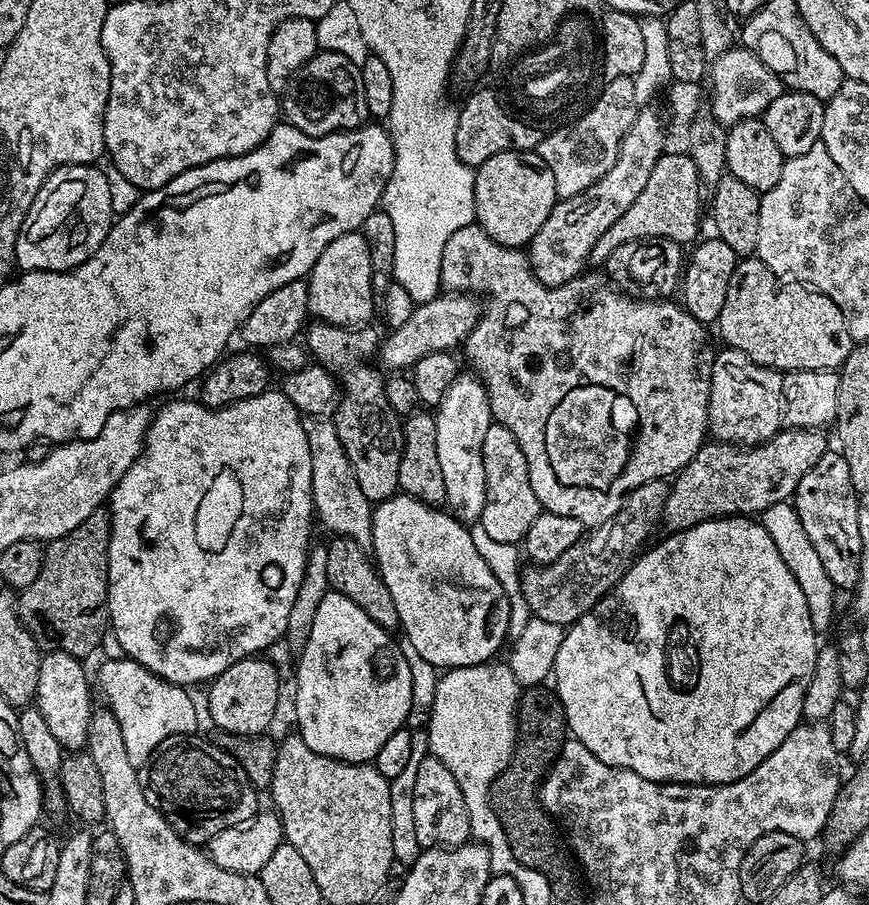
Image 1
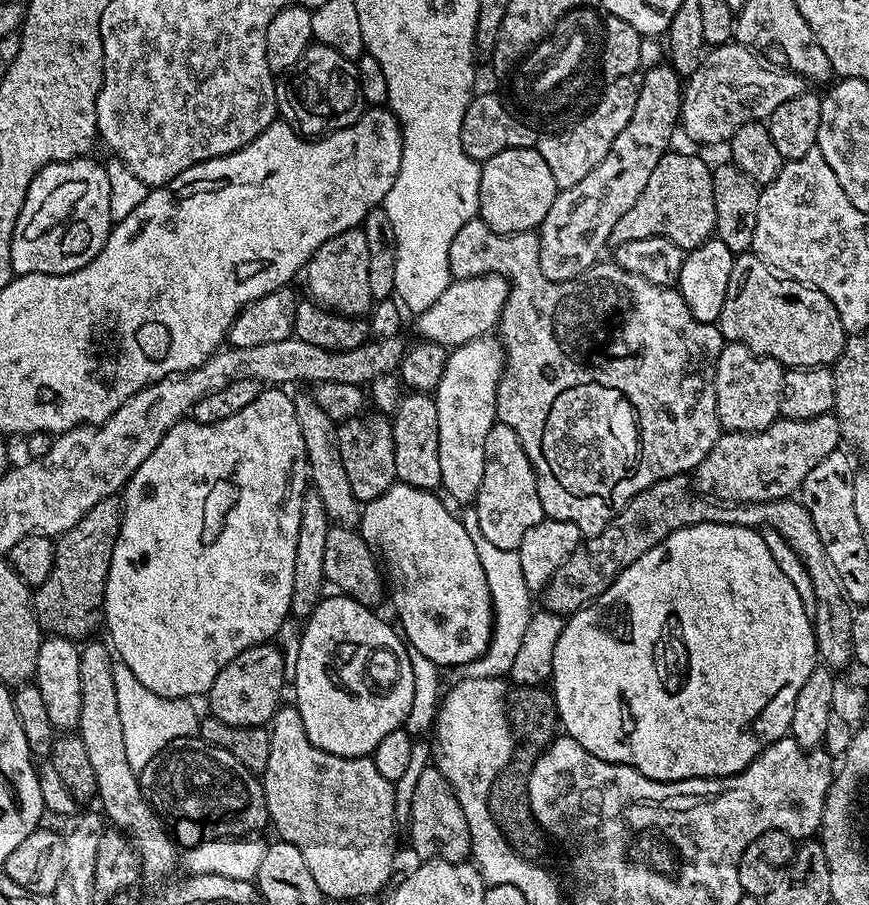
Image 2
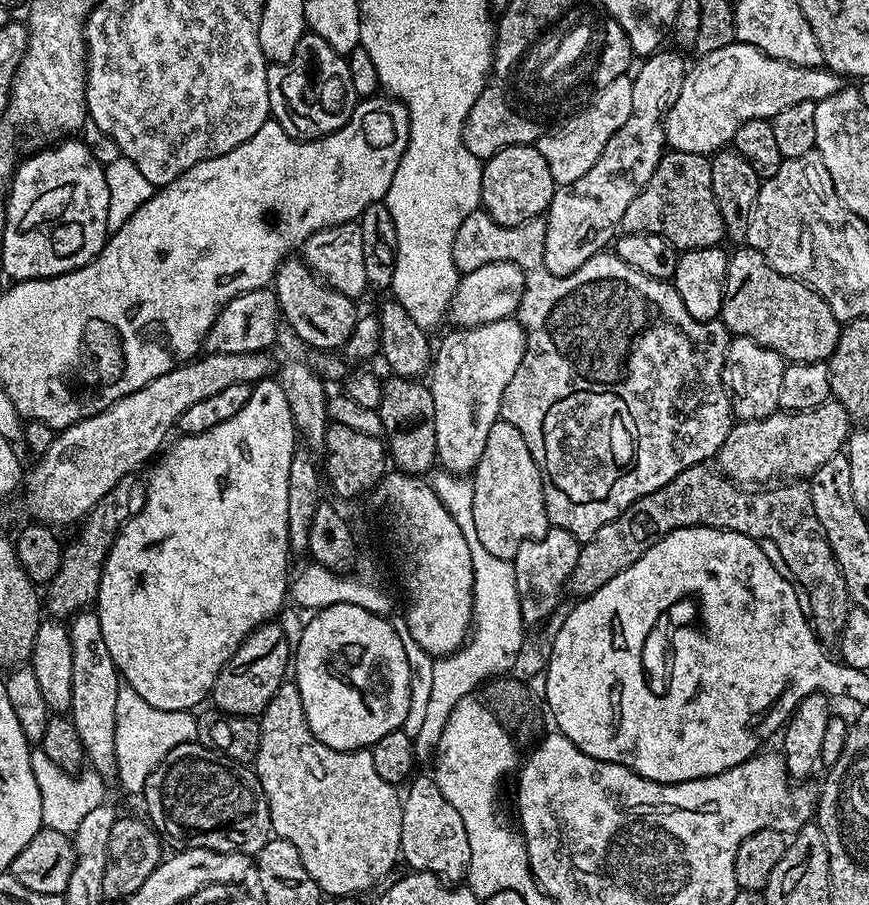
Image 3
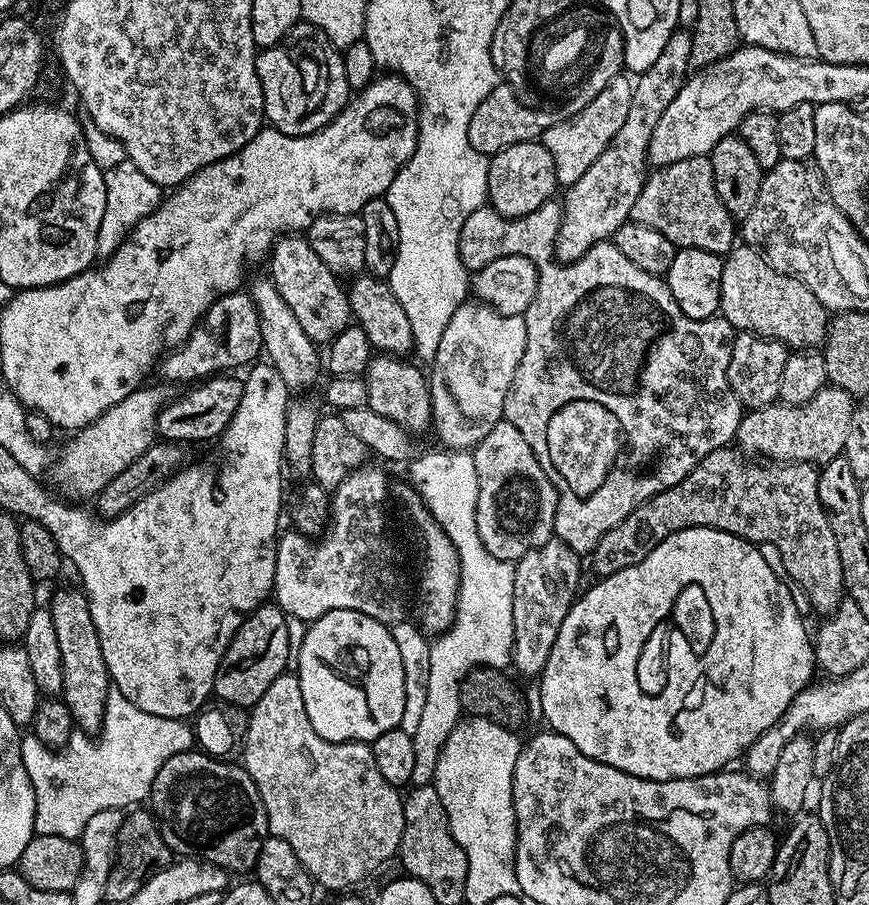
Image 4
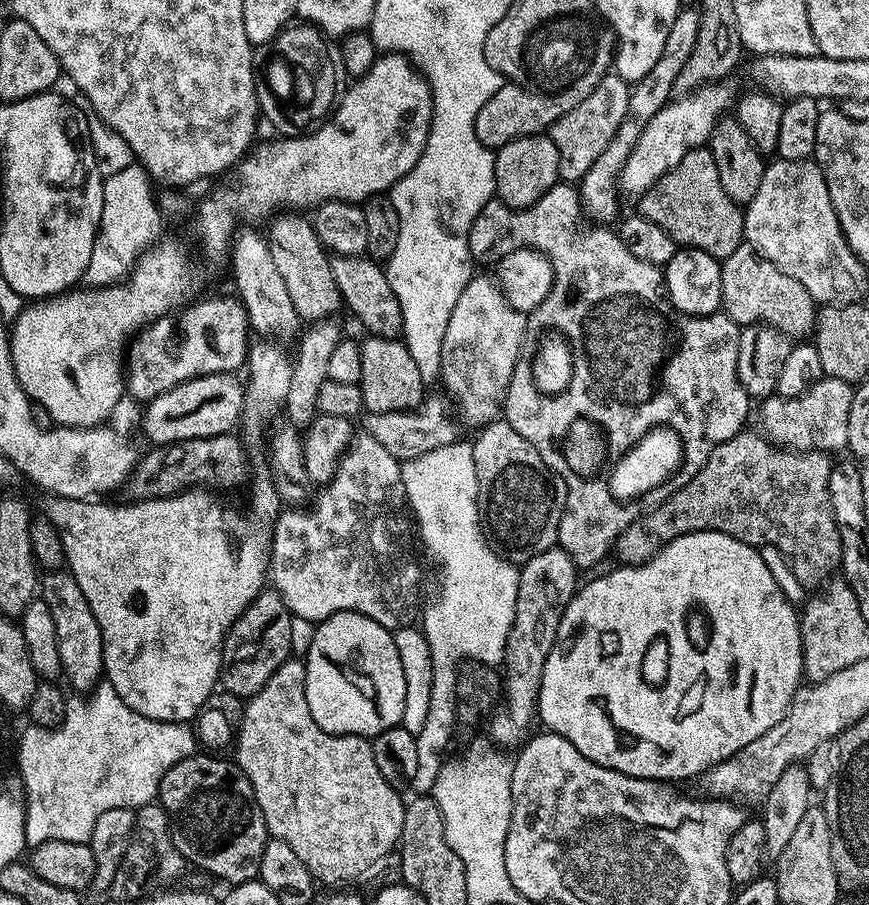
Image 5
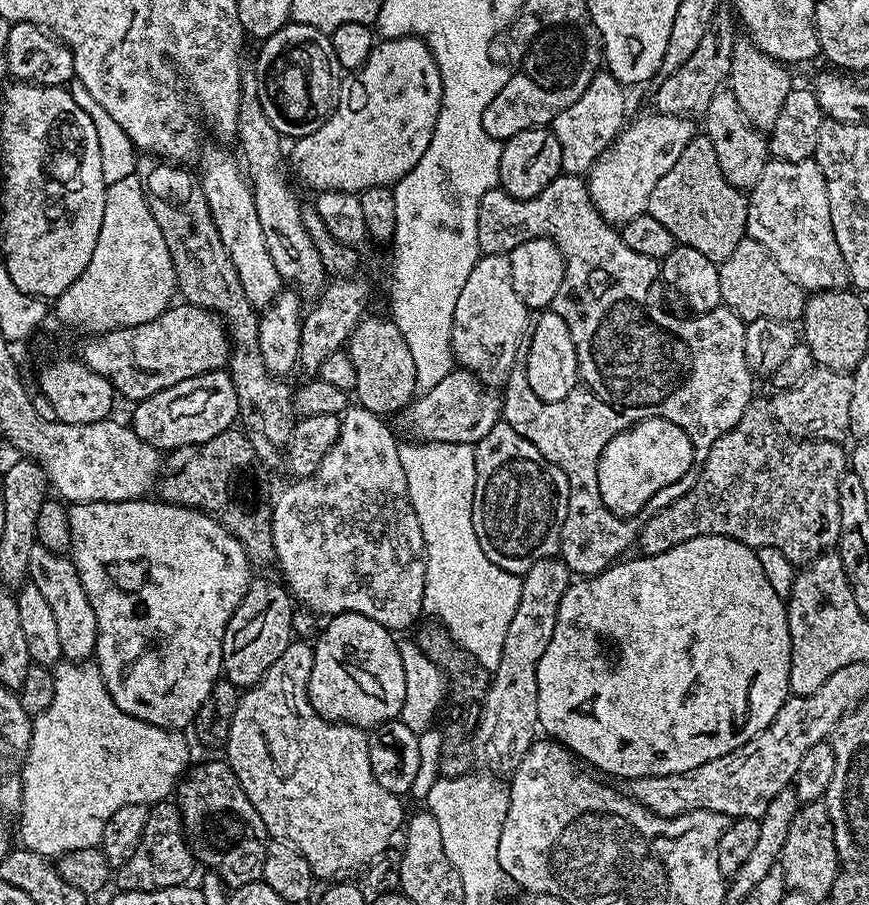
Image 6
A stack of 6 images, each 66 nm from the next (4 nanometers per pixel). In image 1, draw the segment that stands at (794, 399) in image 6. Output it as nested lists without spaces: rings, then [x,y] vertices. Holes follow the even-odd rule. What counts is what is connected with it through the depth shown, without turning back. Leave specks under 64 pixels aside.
[[[785,427],[767,444],[737,446],[705,442],[698,454],[694,454],[691,462],[671,481],[662,517],[663,527],[677,533],[696,524],[719,521],[722,516],[739,514],[751,517],[753,514],[763,514],[770,506],[785,503],[795,493],[798,482],[802,482],[802,474],[806,474],[806,470],[810,470],[810,466],[814,466],[814,462],[818,462],[818,458],[829,451],[830,444],[824,435],[823,431],[814,428]]]

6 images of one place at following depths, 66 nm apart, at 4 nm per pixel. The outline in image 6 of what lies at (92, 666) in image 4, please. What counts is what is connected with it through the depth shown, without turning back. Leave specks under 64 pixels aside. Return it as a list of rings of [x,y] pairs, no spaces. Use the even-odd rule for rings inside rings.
[[[36,543],[30,550],[28,563],[28,580],[38,590],[54,610],[54,619],[58,625],[58,638],[62,638],[62,657],[68,662],[88,662],[95,657],[98,642],[98,618],[94,618],[94,606],[90,606],[90,598],[86,586],[82,586],[80,570],[67,555],[46,550]]]

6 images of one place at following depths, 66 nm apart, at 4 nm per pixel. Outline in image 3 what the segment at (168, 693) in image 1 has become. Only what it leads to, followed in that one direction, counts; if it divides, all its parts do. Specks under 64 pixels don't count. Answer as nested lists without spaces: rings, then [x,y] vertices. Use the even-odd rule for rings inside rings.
[[[122,686],[118,690],[116,703],[116,729],[114,730],[114,746],[116,747],[116,771],[120,776],[120,784],[128,792],[143,793],[146,778],[174,750],[174,746],[191,744],[197,739],[196,720],[191,711],[158,710],[142,694],[133,688]]]

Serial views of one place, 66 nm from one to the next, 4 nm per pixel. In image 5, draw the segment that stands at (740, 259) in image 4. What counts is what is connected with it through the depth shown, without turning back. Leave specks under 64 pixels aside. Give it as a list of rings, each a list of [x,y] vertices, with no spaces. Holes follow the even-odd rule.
[[[746,242],[727,256],[720,265],[722,270],[722,312],[741,326],[769,324],[793,338],[804,338],[816,326],[818,305],[812,296],[790,274],[782,274],[765,256]]]

